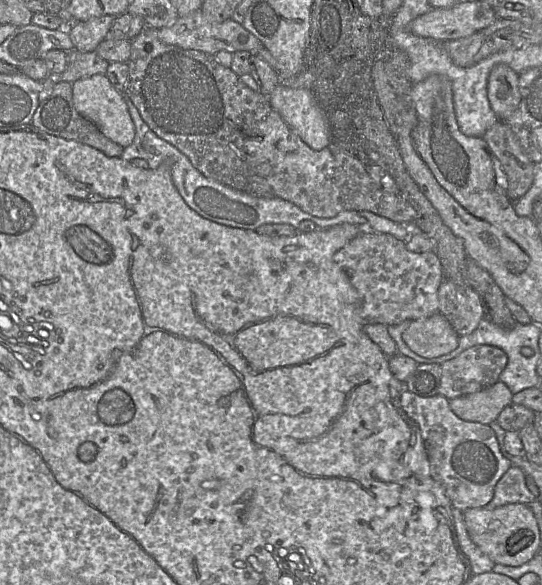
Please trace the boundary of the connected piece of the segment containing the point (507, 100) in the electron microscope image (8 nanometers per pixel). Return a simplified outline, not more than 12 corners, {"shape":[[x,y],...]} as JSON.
{"shape":[[496,64],[487,97],[499,120],[520,102],[518,74]]}

